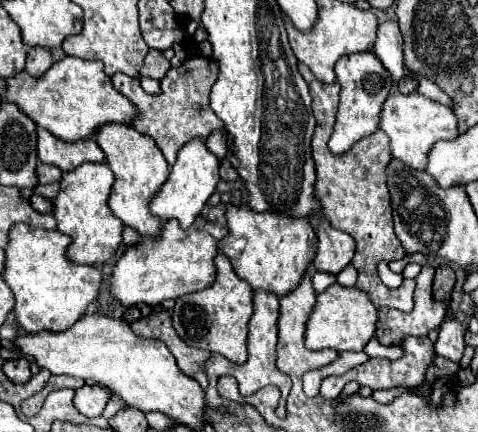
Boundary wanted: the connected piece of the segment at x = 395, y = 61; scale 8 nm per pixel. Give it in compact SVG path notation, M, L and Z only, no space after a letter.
M385 20L377 28L377 40L373 52L379 56L383 66L391 72L393 80L403 78L403 36L395 20Z

